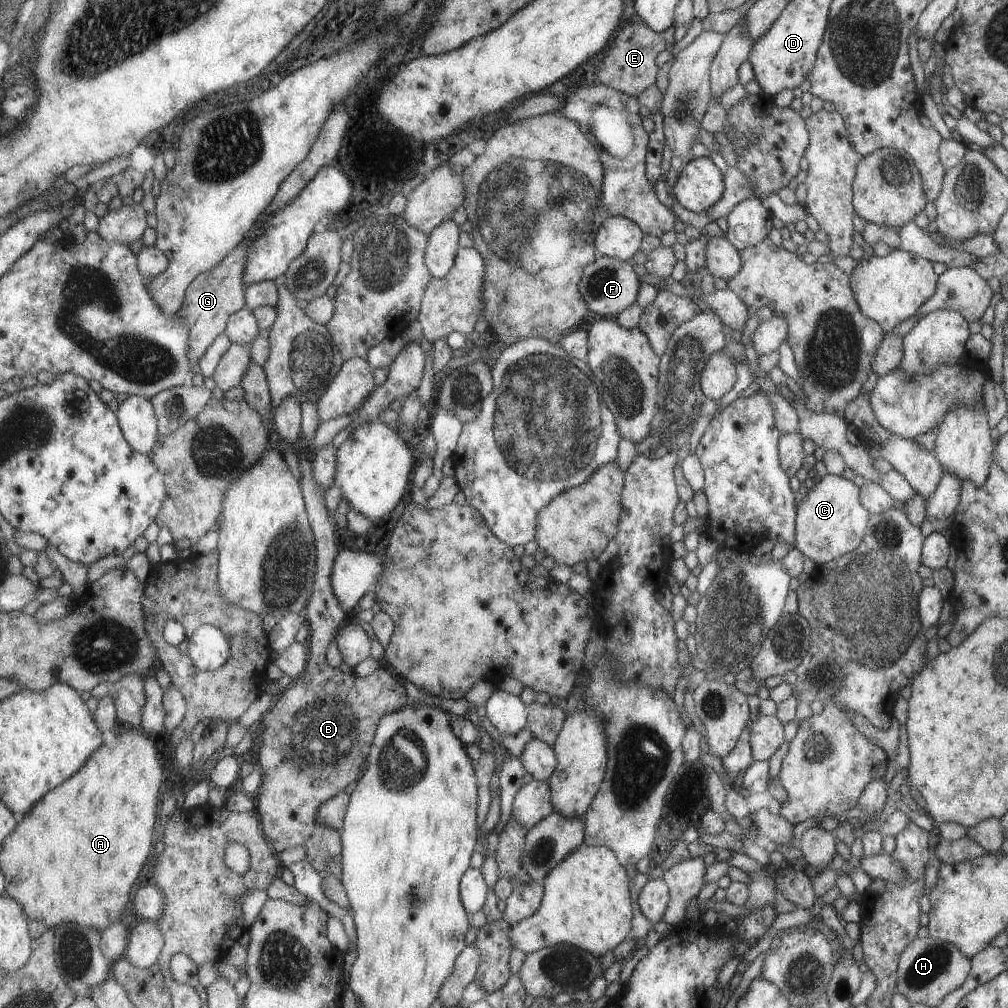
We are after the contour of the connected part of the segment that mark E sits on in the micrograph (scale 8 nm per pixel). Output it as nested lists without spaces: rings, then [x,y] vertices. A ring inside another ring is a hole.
[[[643,21],[626,22],[613,38],[608,53],[597,65],[597,79],[623,94],[636,97],[642,90],[648,88],[649,84],[655,82],[655,56],[662,50],[671,50],[673,42],[673,25],[661,32],[654,31]]]

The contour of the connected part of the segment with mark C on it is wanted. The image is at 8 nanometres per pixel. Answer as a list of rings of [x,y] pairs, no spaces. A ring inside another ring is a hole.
[[[827,473],[797,501],[796,545],[815,565],[836,559],[860,545],[870,513],[860,503],[860,488],[850,480]]]

